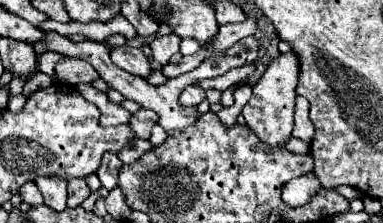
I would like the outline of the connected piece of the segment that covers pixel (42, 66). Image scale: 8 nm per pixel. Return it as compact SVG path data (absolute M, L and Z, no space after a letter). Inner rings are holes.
M47 52L39 57L39 70L49 76L54 75L54 68L56 63L62 58L56 52Z

